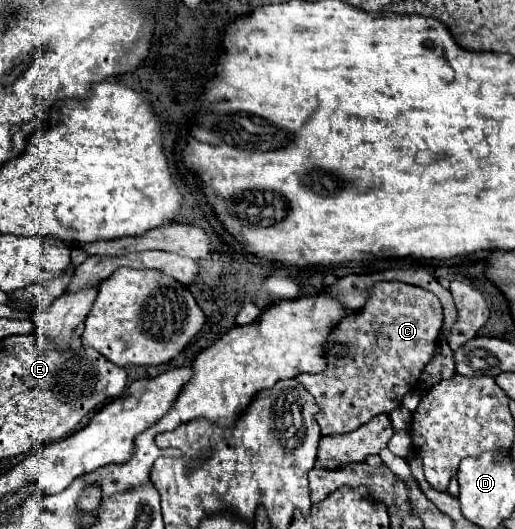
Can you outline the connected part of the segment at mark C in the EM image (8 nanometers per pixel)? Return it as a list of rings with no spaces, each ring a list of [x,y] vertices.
[[[405,282],[373,284],[367,290],[365,306],[355,314],[347,314],[339,324],[333,326],[323,348],[327,360],[325,372],[295,376],[295,380],[299,380],[299,384],[315,398],[319,406],[315,420],[321,426],[321,434],[331,436],[353,432],[355,428],[367,424],[373,416],[389,414],[393,408],[401,406],[403,396],[419,386],[419,378],[435,354],[441,326],[443,308],[435,294]]]

